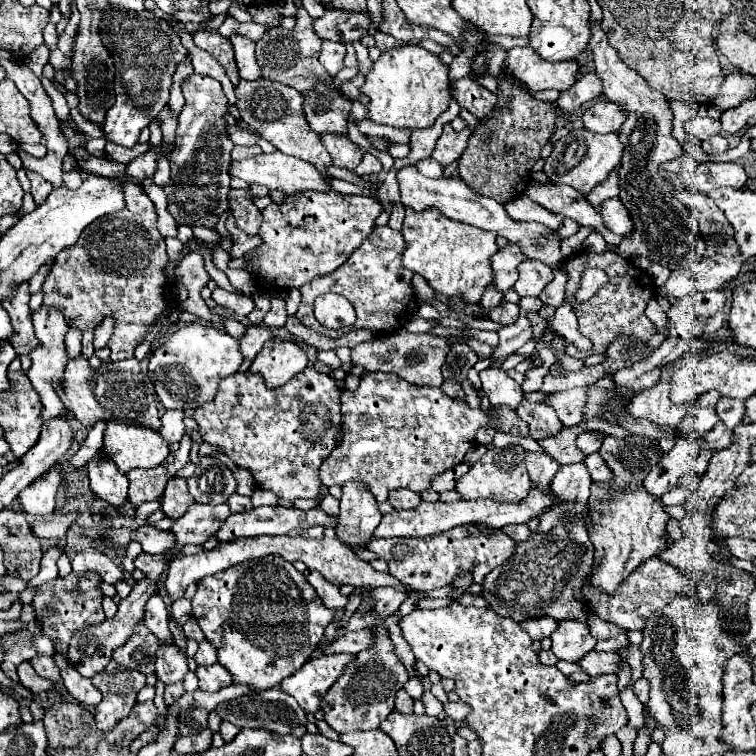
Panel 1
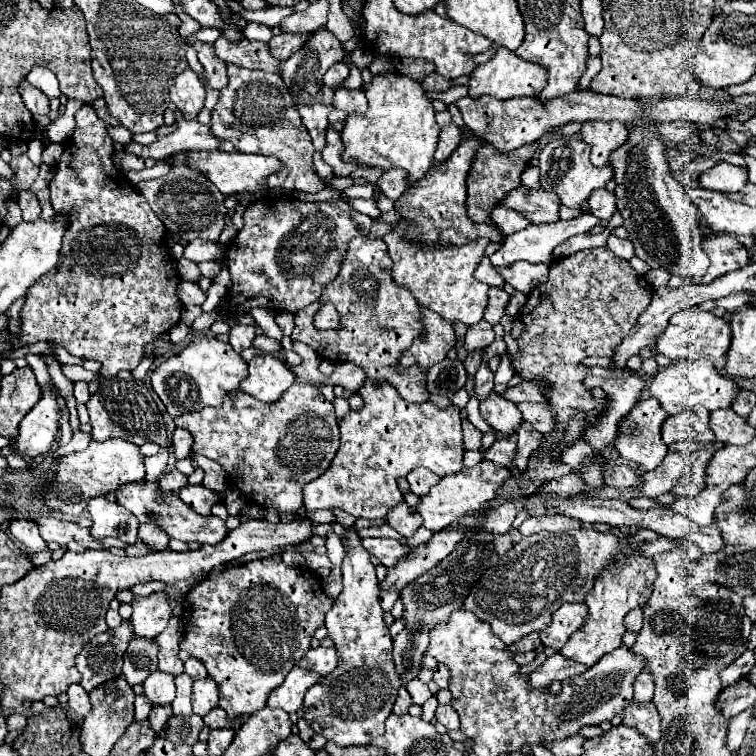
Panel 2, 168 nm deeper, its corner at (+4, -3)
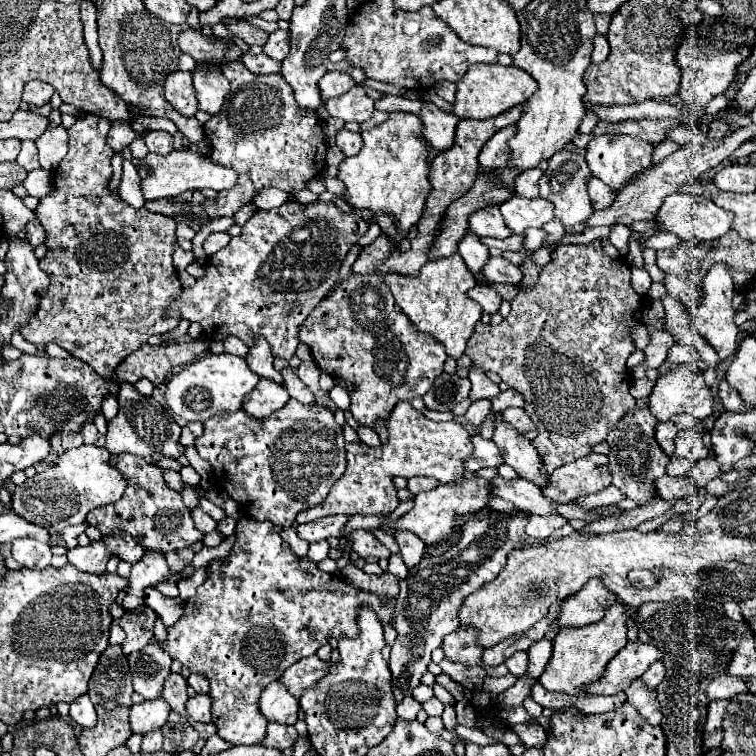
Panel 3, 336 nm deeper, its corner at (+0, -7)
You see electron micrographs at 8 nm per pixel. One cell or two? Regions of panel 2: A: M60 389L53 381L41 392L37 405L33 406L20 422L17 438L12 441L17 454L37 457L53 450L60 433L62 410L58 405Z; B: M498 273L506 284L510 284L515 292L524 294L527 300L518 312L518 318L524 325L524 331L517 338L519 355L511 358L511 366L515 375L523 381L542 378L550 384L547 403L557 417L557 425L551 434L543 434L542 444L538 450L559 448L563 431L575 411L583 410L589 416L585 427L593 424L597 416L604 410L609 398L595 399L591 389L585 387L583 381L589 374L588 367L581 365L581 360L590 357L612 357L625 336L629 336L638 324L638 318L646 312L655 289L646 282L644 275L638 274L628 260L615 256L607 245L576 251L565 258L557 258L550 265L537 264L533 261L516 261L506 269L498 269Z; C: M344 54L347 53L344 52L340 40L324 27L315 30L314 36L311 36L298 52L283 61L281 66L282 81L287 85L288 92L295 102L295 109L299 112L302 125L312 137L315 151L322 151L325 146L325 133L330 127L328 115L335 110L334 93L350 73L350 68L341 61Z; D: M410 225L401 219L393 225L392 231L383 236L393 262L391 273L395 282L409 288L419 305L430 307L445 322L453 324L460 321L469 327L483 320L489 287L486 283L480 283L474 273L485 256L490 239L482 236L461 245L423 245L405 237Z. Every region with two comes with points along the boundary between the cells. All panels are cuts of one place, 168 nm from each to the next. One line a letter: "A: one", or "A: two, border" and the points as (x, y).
A: one
B: two, border (549, 265), (548, 275), (545, 280), (527, 296)
C: two, border (340, 61), (336, 61), (323, 74), (323, 82), (335, 89)
D: one

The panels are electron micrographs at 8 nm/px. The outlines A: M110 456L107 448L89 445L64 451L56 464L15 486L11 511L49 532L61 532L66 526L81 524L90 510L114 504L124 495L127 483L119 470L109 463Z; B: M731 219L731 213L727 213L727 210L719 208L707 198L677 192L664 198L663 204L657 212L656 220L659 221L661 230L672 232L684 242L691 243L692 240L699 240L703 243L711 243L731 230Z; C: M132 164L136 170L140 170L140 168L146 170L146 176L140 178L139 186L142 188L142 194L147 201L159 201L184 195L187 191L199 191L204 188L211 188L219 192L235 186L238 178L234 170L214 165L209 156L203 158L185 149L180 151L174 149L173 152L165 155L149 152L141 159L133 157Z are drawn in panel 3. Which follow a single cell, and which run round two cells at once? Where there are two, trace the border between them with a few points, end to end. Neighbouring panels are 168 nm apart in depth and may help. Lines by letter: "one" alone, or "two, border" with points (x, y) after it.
A: one
B: one
C: one

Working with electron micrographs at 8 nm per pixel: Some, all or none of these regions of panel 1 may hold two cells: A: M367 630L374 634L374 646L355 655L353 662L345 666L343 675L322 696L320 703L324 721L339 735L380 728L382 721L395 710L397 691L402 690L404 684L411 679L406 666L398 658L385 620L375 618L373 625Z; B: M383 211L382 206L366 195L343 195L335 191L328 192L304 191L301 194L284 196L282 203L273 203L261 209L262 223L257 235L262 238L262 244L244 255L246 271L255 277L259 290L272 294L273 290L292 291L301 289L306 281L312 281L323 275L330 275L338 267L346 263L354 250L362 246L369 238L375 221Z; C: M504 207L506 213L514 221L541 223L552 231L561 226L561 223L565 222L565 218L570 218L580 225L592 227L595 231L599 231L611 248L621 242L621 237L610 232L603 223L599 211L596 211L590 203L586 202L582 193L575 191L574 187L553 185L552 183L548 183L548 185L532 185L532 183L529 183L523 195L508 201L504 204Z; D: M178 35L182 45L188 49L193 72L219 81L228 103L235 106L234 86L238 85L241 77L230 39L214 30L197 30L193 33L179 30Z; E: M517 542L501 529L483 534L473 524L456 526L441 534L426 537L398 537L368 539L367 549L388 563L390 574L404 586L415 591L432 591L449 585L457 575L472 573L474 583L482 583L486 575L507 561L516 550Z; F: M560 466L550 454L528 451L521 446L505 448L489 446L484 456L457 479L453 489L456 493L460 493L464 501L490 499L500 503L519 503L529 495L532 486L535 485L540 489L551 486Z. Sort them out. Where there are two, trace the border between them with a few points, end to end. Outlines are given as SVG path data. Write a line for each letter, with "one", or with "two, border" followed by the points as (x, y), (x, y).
A: one
B: one
C: two, border (524, 194), (541, 206), (551, 212), (560, 214), (564, 218)
D: two, border (191, 33), (193, 42), (205, 50), (222, 67), (227, 78), (234, 85)
E: one
F: two, border (526, 450), (524, 453), (525, 468), (534, 484)

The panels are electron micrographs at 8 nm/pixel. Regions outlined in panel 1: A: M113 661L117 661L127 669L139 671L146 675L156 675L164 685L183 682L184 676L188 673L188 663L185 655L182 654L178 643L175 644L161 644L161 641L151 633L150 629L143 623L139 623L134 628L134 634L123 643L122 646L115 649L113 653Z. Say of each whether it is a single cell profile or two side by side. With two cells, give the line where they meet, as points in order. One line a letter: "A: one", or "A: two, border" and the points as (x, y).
A: two, border (160, 643), (155, 653), (155, 674)

